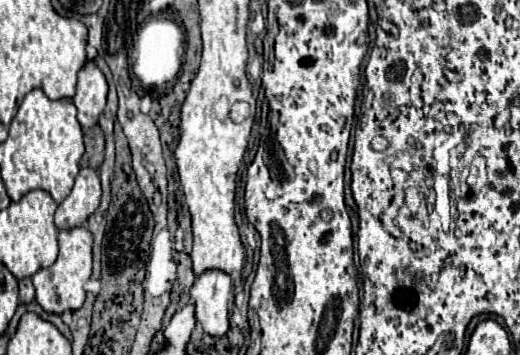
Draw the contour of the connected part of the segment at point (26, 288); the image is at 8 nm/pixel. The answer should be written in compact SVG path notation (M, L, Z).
M25 277L25 279L19 281L19 301L21 303L29 303L33 299L35 299L35 287L33 287L31 279Z

